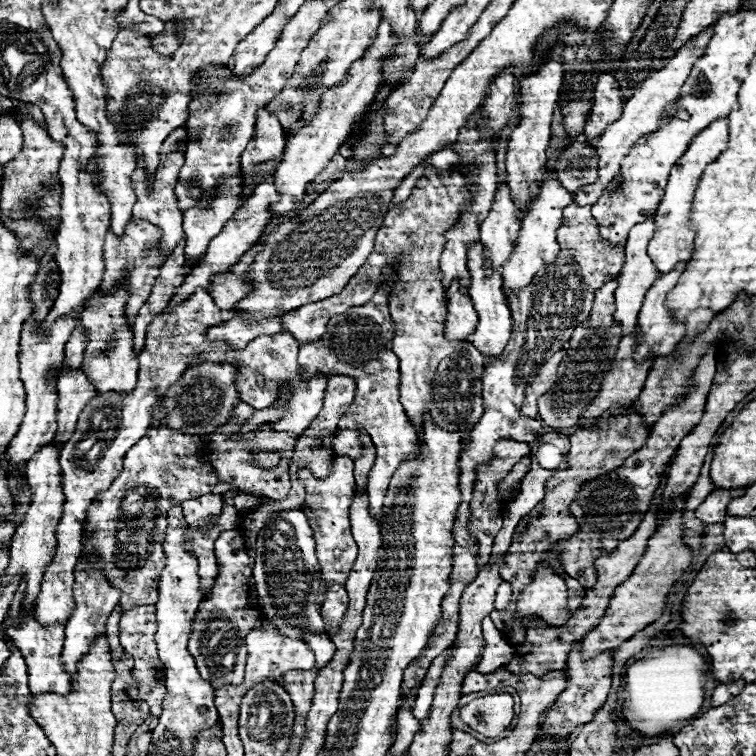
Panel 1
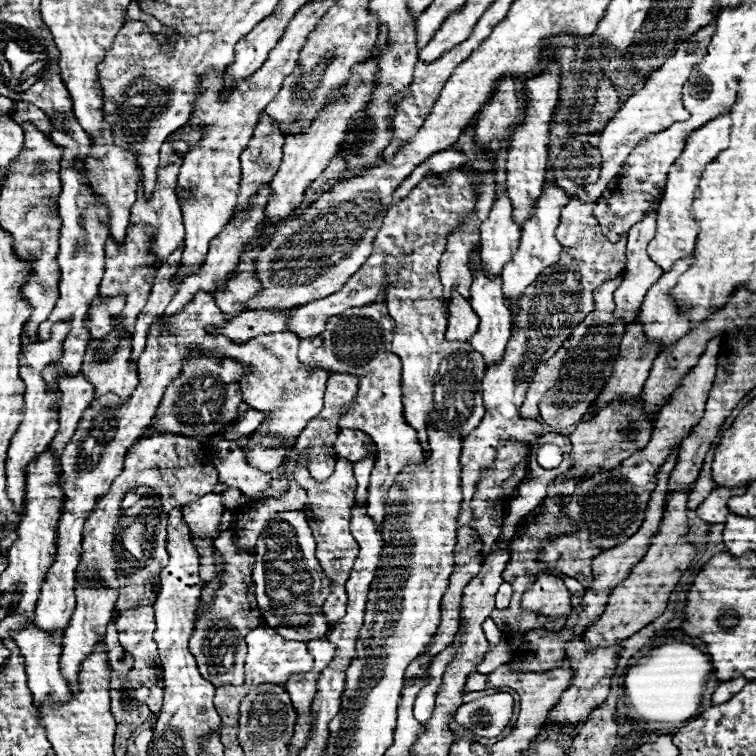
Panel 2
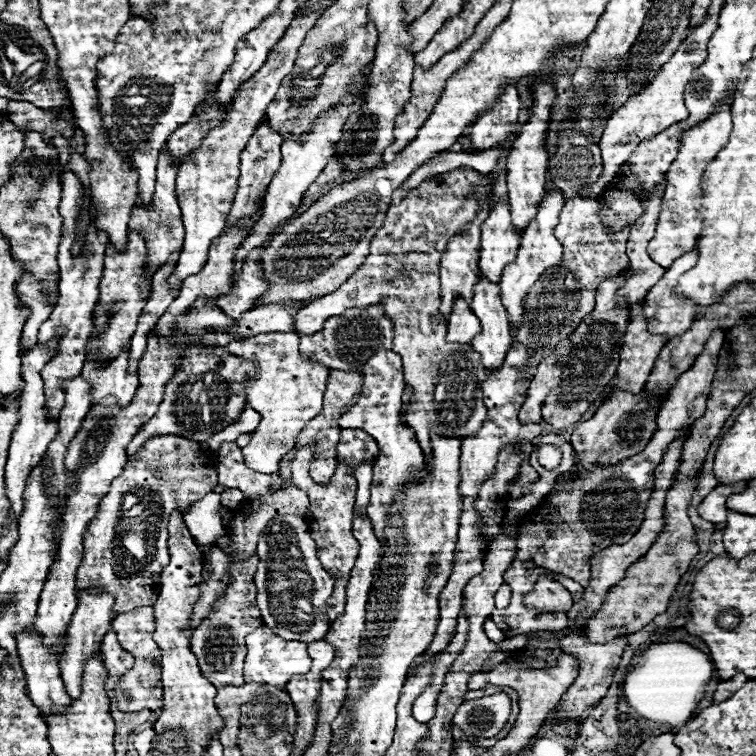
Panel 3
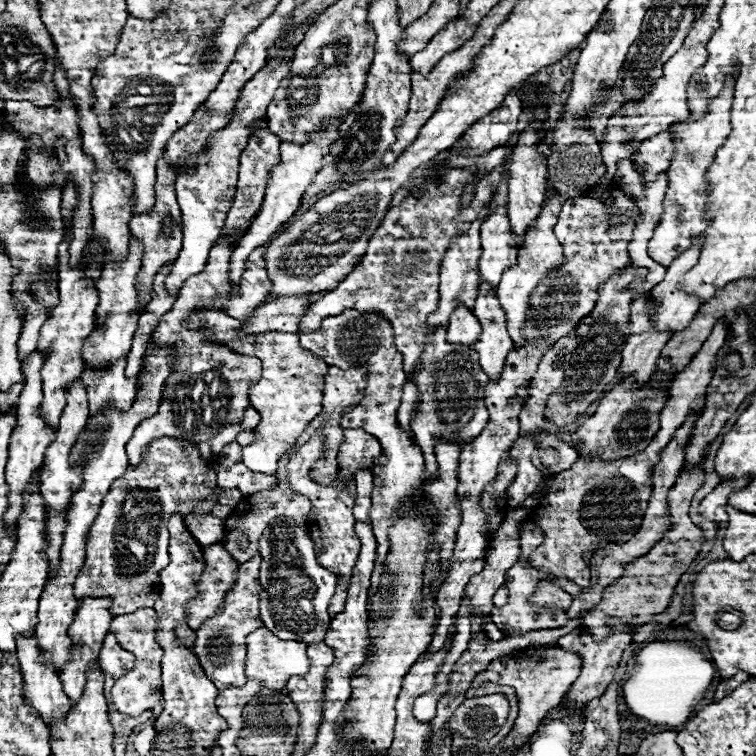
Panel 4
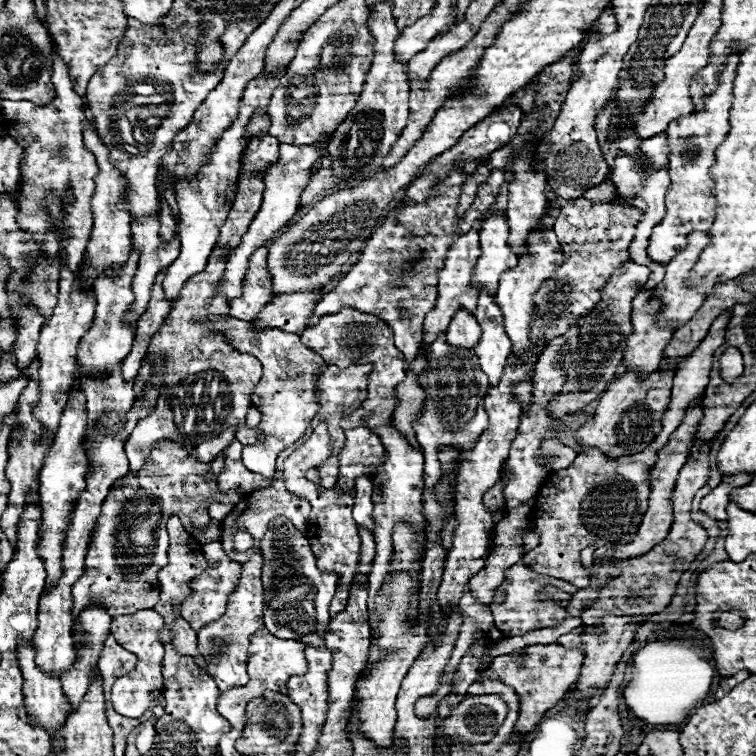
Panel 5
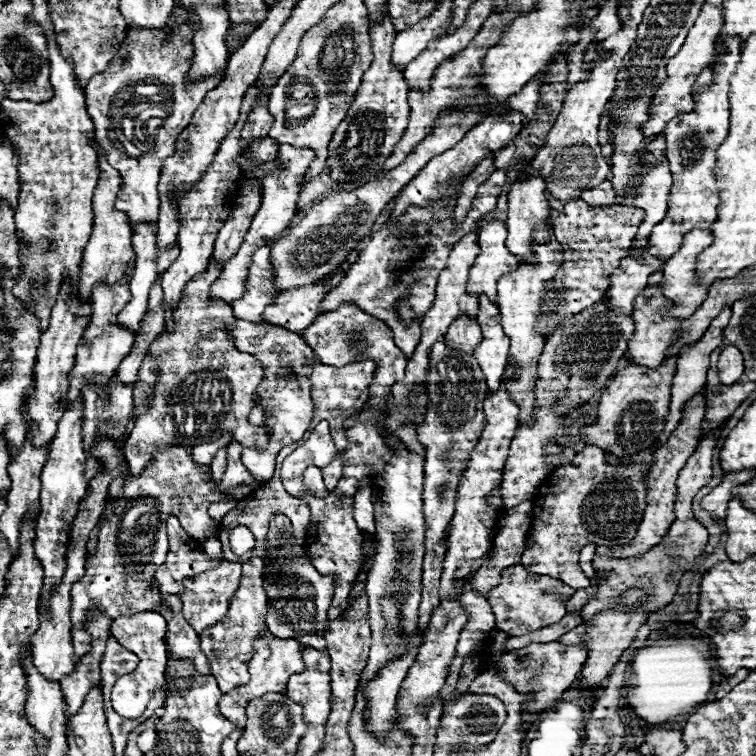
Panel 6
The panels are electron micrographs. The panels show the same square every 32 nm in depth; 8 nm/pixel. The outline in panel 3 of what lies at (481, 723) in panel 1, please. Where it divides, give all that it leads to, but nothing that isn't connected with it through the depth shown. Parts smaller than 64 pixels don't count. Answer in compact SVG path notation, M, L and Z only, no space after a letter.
M508 694L484 696L478 700L464 702L456 710L452 722L470 736L494 738L506 726L510 718L510 708L512 702Z

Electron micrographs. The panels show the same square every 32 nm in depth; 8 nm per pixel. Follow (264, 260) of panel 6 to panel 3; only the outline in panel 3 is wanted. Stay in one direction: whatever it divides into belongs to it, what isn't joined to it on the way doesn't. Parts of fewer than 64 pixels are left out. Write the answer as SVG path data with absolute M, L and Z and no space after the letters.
M256 248L250 252L248 260L244 260L240 280L232 280L230 292L220 296L220 300L216 300L218 308L224 310L230 318L240 318L244 312L252 310L254 300L268 290L268 284L264 282L262 270L258 266L260 252L262 248Z

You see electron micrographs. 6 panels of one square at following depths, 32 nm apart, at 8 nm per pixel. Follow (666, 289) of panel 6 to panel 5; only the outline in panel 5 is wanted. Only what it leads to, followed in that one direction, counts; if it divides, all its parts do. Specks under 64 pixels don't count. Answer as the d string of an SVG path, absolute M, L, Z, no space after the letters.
M694 232L688 236L688 246L666 264L666 276L656 286L660 300L664 300L664 308L660 312L660 324L672 324L674 328L682 328L700 308L704 296L696 290L686 288L684 278L698 262L700 252L708 244L706 232Z

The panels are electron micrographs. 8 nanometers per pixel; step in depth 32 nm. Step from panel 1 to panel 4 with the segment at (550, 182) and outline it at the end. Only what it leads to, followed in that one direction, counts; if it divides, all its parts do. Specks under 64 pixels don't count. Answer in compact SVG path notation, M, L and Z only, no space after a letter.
M552 194L552 196L546 196L544 200L544 210L540 212L540 218L536 218L536 224L532 224L532 228L528 228L528 236L524 236L524 242L522 242L522 248L518 250L518 260L512 268L506 268L504 274L502 274L502 280L498 284L498 300L506 312L506 318L508 318L508 334L510 338L514 340L516 346L522 346L524 344L524 338L520 336L522 328L524 328L524 322L526 322L526 312L528 312L528 296L532 292L532 288L538 284L540 278L548 276L548 272L552 268L558 268L562 262L564 262L564 256L562 256L562 246L560 242L556 240L552 228L556 226L556 220L558 220L558 214L560 214L560 208L562 208L562 200Z

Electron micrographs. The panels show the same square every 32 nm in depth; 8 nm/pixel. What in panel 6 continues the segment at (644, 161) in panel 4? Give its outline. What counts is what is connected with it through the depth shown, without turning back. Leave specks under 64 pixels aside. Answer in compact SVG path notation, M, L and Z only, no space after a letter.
M658 134L656 140L650 140L646 144L648 152L652 152L656 158L664 158L666 156L666 140L664 140L664 134Z

